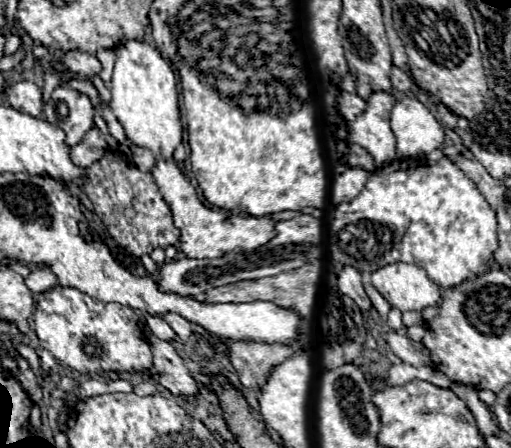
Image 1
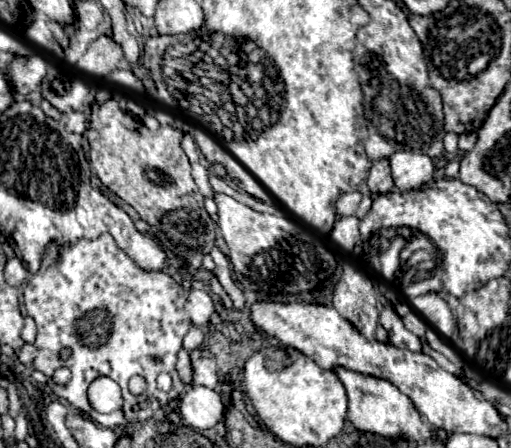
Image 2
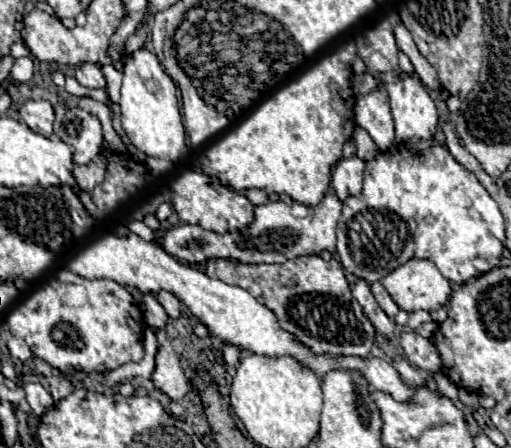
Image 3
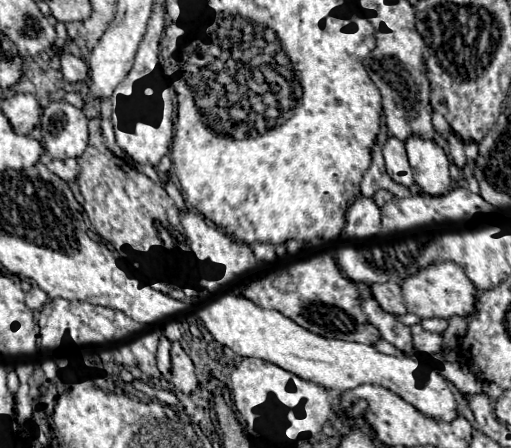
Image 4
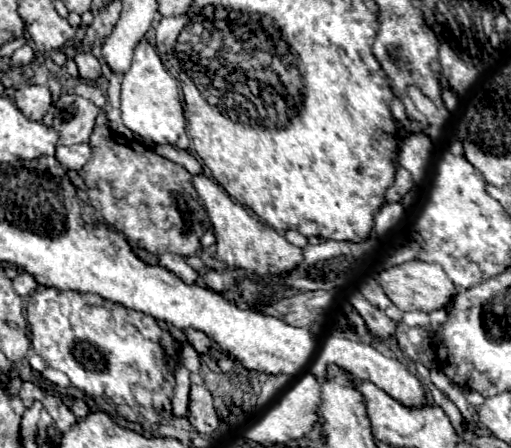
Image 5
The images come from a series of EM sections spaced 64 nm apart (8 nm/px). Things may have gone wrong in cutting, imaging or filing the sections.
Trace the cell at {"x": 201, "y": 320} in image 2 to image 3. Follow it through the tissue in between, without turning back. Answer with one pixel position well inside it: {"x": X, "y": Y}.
{"x": 170, "y": 303}

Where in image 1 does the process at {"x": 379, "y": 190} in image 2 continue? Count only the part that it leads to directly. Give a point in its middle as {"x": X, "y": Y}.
{"x": 371, "y": 132}

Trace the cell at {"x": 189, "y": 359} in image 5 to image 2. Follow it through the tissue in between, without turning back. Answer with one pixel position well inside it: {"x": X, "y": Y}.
{"x": 194, "y": 340}

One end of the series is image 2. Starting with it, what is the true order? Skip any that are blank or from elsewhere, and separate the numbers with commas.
2, 4, 5, 3, 1

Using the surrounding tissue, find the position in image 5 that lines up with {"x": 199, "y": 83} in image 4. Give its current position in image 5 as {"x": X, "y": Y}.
{"x": 199, "y": 74}

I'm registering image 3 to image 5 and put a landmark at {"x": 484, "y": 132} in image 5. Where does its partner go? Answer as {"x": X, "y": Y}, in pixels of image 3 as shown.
{"x": 481, "y": 125}

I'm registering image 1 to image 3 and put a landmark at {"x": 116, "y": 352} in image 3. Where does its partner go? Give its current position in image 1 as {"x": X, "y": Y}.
{"x": 134, "y": 361}

